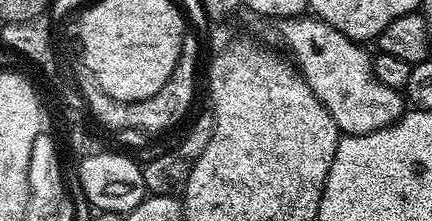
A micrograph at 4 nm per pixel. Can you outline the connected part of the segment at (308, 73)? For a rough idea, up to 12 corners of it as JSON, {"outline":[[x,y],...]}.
{"outline":[[317,18],[291,19],[293,63],[339,133],[396,124],[404,96],[371,53]]}

